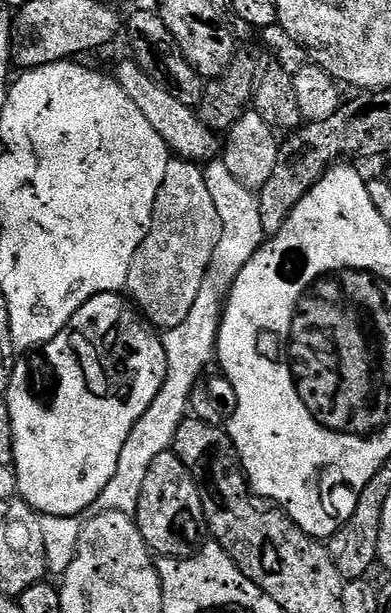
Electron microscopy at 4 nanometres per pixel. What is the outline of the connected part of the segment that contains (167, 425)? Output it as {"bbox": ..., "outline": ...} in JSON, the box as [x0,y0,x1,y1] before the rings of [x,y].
{"bbox":[92,160,266,515],"outline":[[[212,160],[203,167],[206,176],[206,188],[210,188],[210,196],[214,199],[214,208],[218,208],[218,220],[222,224],[220,243],[214,248],[214,256],[210,260],[210,268],[206,268],[206,276],[202,276],[202,288],[198,297],[190,307],[186,320],[178,324],[178,328],[163,331],[164,351],[166,352],[166,376],[158,396],[142,412],[142,416],[134,424],[130,436],[126,436],[126,444],[122,444],[122,456],[118,456],[118,472],[106,484],[102,496],[92,506],[92,514],[101,514],[117,510],[123,514],[135,515],[138,508],[138,496],[142,496],[142,483],[146,481],[146,471],[157,456],[172,449],[172,441],[190,414],[190,396],[194,392],[194,384],[205,373],[204,366],[213,365],[216,358],[216,335],[220,332],[220,319],[224,299],[232,291],[234,280],[250,264],[250,260],[258,253],[266,241],[262,228],[262,216],[258,212],[257,191],[246,188],[246,184],[238,184],[226,168],[223,160]]]}

